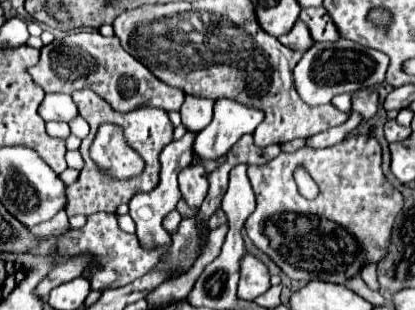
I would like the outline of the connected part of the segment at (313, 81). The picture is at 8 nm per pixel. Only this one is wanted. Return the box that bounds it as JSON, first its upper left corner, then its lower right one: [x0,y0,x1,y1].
[293,40,389,104]

